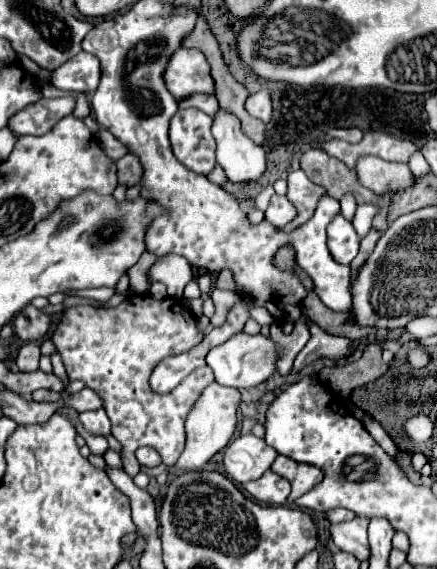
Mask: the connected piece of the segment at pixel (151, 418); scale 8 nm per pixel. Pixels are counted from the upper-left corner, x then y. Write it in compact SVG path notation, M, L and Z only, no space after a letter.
M131 294L115 308L93 308L89 304L79 304L79 306L67 308L63 312L55 332L51 334L51 342L55 344L57 352L63 358L69 380L83 380L87 384L87 388L91 388L103 400L103 408L111 420L111 434L121 444L123 470L129 476L137 476L141 472L141 466L135 458L135 450L141 446L155 448L161 454L163 464L167 464L167 466L173 466L179 460L179 456L185 448L187 414L191 412L191 406L195 406L195 400L199 400L203 388L207 388L207 384L211 384L215 380L213 371L207 365L198 368L169 394L153 392L149 388L149 376L151 376L153 368L157 366L157 362L161 362L165 356L189 350L191 346L199 344L201 340L203 340L203 332L199 330L193 312L189 310L189 306L183 300L177 300L177 298L155 300L151 294Z

